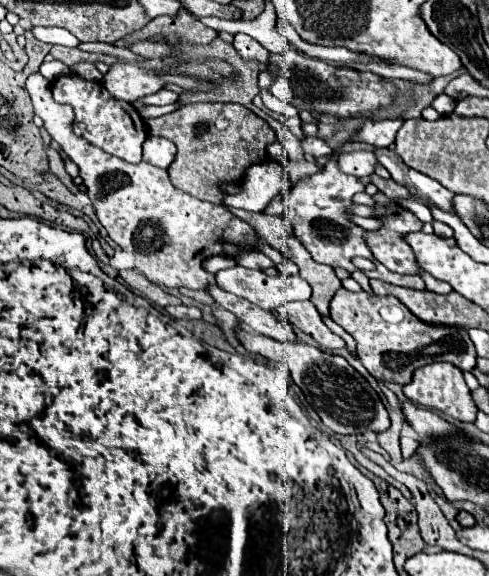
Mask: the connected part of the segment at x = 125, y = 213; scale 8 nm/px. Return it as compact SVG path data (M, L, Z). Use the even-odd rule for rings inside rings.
M40 72L26 78L26 90L32 98L34 114L44 120L48 134L78 164L100 224L124 252L136 256L136 270L140 270L150 282L172 288L208 288L214 284L214 276L202 268L204 260L212 256L236 258L238 254L264 244L254 228L230 210L202 202L174 188L164 168L156 168L148 162L124 162L122 158L114 158L88 144L80 136L74 136L70 128L74 120L72 108L52 100L50 82Z

